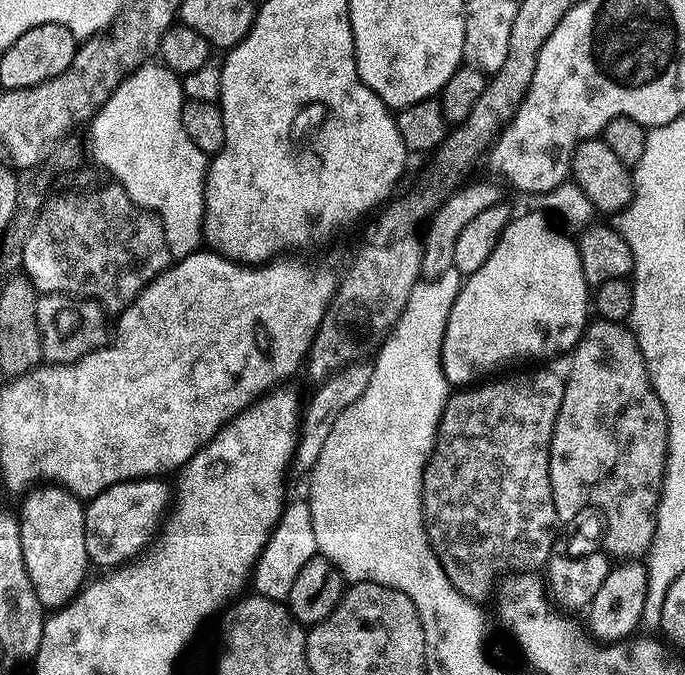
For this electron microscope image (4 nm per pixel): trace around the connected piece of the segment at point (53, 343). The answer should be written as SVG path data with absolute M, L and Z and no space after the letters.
M50 292L36 297L40 354L49 364L73 364L86 354L103 348L110 340L110 320L105 309L95 300Z

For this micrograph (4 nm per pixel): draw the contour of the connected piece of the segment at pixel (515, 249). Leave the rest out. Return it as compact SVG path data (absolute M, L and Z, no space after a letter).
M528 210L525 216L513 215L490 258L461 283L458 298L448 315L440 355L449 385L475 385L487 368L496 368L507 360L571 353L584 335L590 320L590 286L582 274L580 250L573 237L571 240L563 236L551 222L545 213L535 210Z

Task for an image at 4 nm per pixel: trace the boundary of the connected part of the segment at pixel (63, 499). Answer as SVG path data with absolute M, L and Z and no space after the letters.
M52 482L33 487L25 496L28 497L18 507L18 517L26 571L44 609L59 610L79 596L90 569L86 554L85 505L79 496Z

